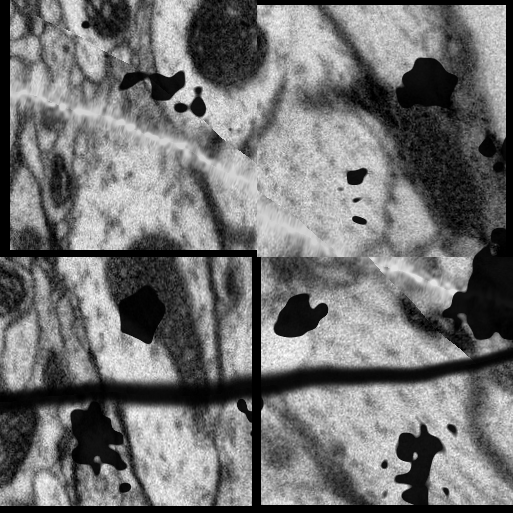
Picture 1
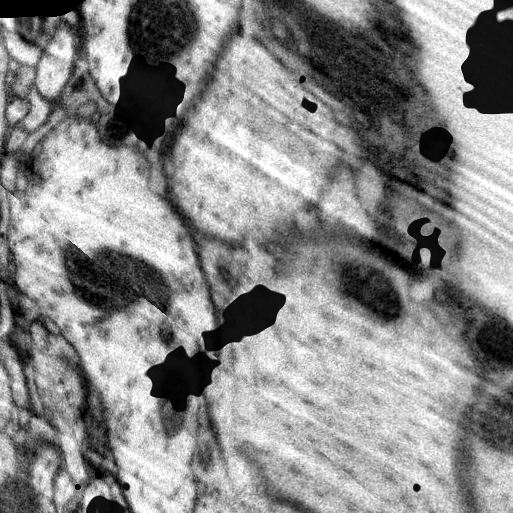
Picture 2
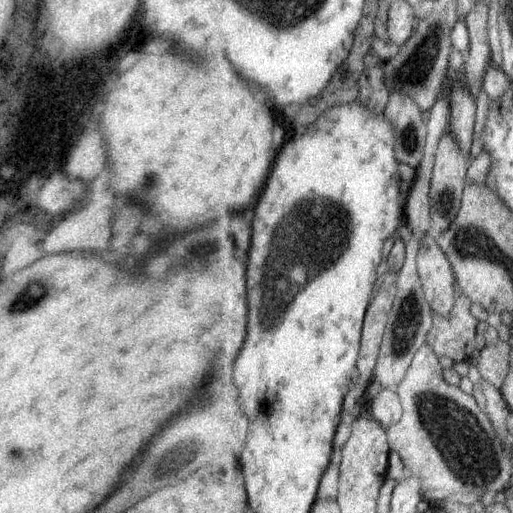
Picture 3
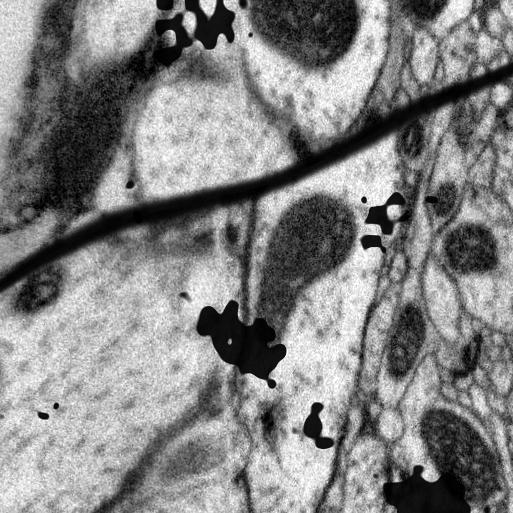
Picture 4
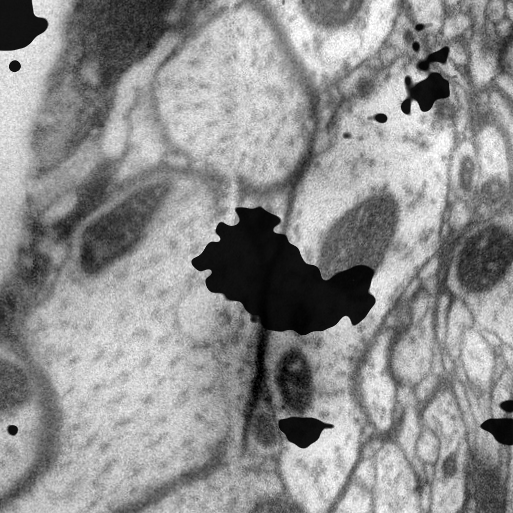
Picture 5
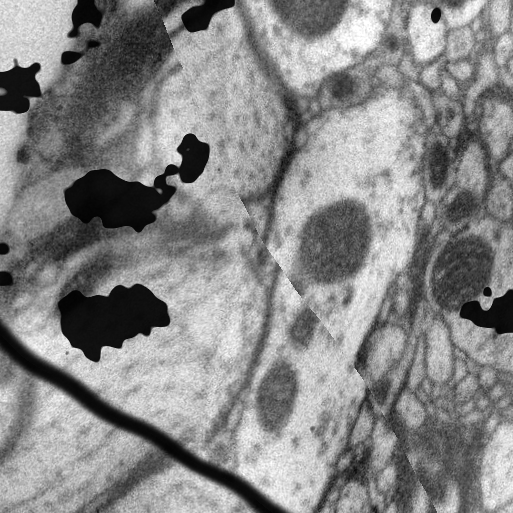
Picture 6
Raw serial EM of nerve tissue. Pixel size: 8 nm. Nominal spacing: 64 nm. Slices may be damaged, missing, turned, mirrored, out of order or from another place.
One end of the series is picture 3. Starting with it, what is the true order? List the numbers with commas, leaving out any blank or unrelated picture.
3, 4, 1, 6, 2, 5

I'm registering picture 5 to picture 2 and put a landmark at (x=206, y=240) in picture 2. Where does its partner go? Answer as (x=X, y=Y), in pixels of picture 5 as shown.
(x=275, y=196)

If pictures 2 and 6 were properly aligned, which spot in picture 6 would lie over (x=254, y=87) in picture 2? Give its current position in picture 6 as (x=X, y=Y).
(x=219, y=41)

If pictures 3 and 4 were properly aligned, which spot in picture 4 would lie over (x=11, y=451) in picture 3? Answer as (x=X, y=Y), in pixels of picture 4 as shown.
(x=6, y=451)

